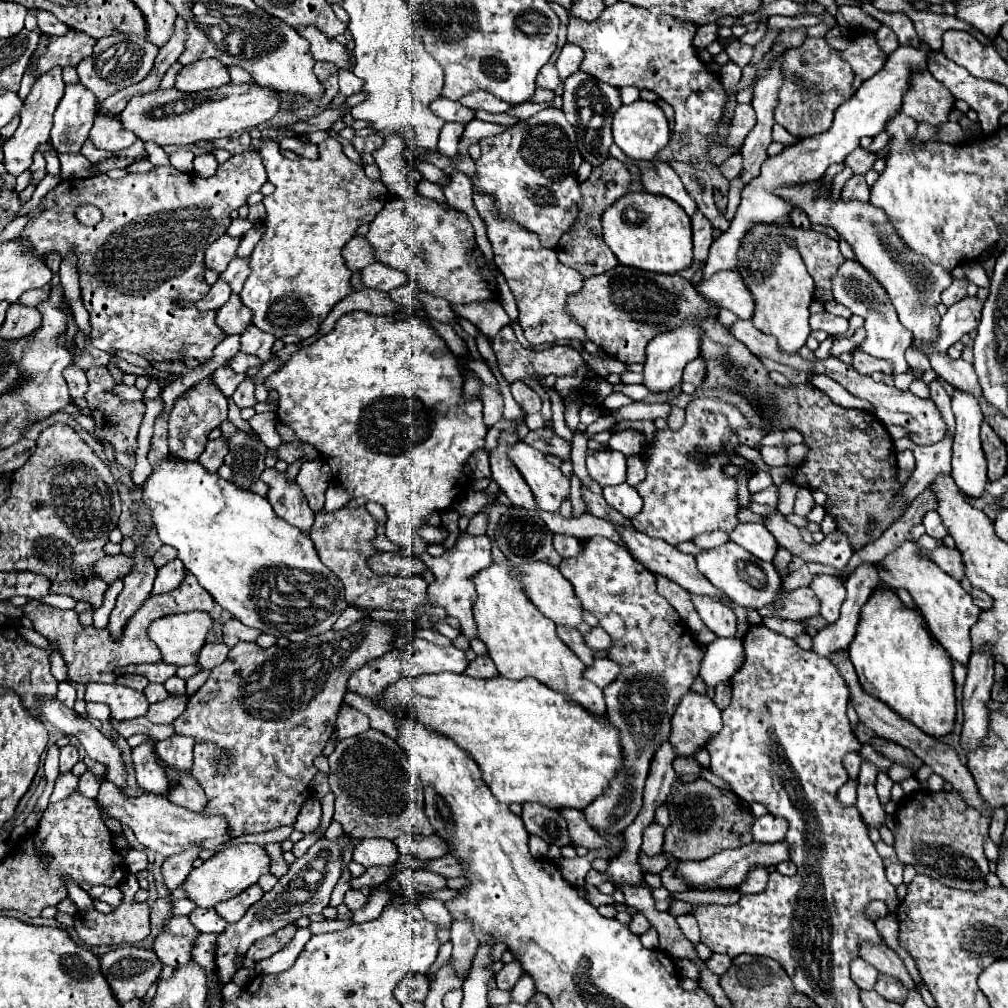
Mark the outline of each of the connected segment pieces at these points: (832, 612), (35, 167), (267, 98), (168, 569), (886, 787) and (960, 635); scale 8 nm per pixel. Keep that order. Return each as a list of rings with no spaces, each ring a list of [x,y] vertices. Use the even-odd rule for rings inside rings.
[[[817,574],[811,580],[811,588],[815,590],[817,598],[821,600],[821,616],[827,622],[837,620],[841,604],[847,598],[847,590],[845,584],[841,584],[841,580],[837,580],[837,576],[829,576],[829,574]]]
[[[35,152],[35,154],[33,154],[31,172],[33,172],[33,178],[31,178],[31,182],[33,182],[33,184],[37,184],[37,182],[47,174],[47,170],[45,170],[45,158],[43,158],[43,154],[41,154],[41,152]]]
[[[225,84],[217,90],[205,90],[197,94],[185,94],[185,92],[177,92],[175,88],[171,88],[171,90],[155,90],[149,94],[133,96],[133,100],[129,100],[125,110],[121,112],[119,120],[125,130],[131,130],[143,142],[151,140],[159,146],[187,146],[187,144],[195,144],[201,140],[225,138],[239,130],[251,130],[271,120],[277,110],[279,110],[279,98],[277,98],[277,92],[273,92],[271,88],[261,88],[257,84],[239,84],[239,86]]]
[[[171,560],[169,564],[165,564],[163,568],[157,570],[153,594],[163,594],[163,592],[171,592],[171,590],[179,588],[185,574],[187,572],[185,572],[185,566],[181,564],[181,560]]]
[[[879,772],[877,776],[877,794],[879,794],[879,800],[885,808],[887,802],[891,802],[891,788],[893,788],[893,780],[885,774],[885,772]]]
[[[905,540],[897,550],[893,550],[893,554],[885,556],[877,564],[877,572],[879,578],[885,580],[885,584],[889,584],[891,588],[905,588],[913,596],[939,644],[949,652],[953,660],[967,666],[971,656],[969,628],[979,620],[979,614],[983,610],[973,602],[963,586],[947,572],[943,572],[929,556],[923,556],[921,546],[913,540]]]

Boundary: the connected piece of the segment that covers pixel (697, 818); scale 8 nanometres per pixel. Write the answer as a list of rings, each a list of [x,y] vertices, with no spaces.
[[[703,778],[681,784],[675,790],[673,808],[675,810],[669,810],[671,826],[665,830],[663,850],[677,860],[705,860],[721,850],[739,848],[753,840],[749,836],[749,828],[755,820],[751,808],[733,792],[717,788]]]

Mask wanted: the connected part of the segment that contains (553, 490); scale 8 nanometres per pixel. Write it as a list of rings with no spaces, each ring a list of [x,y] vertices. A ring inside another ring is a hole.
[[[517,440],[509,444],[507,458],[517,466],[541,510],[559,512],[561,502],[569,496],[569,480],[559,468],[545,460],[545,454]]]

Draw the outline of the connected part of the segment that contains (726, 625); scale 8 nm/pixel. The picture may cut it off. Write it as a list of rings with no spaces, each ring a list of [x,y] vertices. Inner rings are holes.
[[[691,594],[691,602],[711,632],[715,632],[717,636],[735,636],[737,616],[733,614],[731,606],[717,600],[715,596],[699,594]]]

